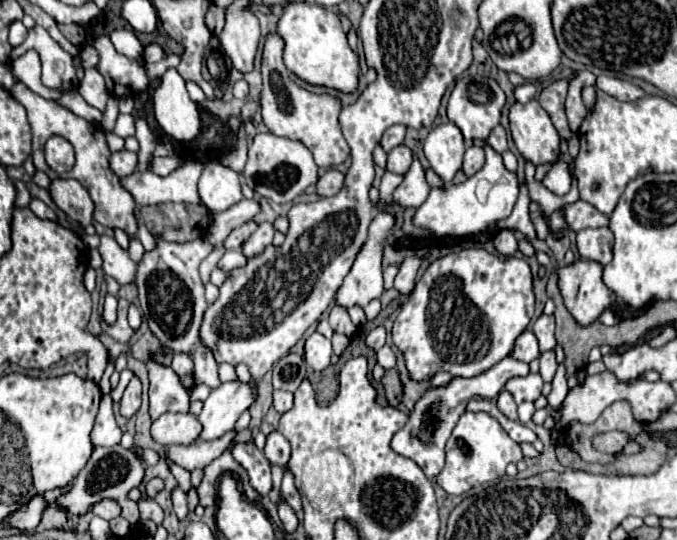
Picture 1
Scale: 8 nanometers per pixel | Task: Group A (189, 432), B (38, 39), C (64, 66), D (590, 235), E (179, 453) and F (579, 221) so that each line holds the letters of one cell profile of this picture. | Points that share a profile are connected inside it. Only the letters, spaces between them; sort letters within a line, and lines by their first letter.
A
B C
D
E
F

